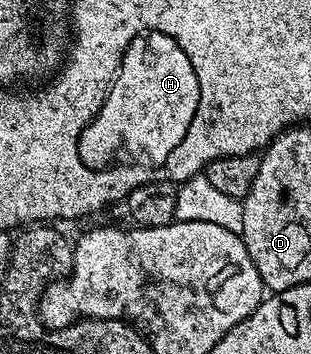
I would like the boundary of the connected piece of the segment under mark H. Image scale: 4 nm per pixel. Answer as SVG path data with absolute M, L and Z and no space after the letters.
M157 32L139 33L128 44L126 55L118 66L118 74L109 83L106 99L101 99L97 116L88 123L78 137L78 155L85 166L106 168L117 156L118 150L127 150L131 159L143 163L161 164L172 156L172 152L190 132L192 116L196 116L196 108L200 100L200 84L194 71L194 62L189 54L180 48L170 34Z

